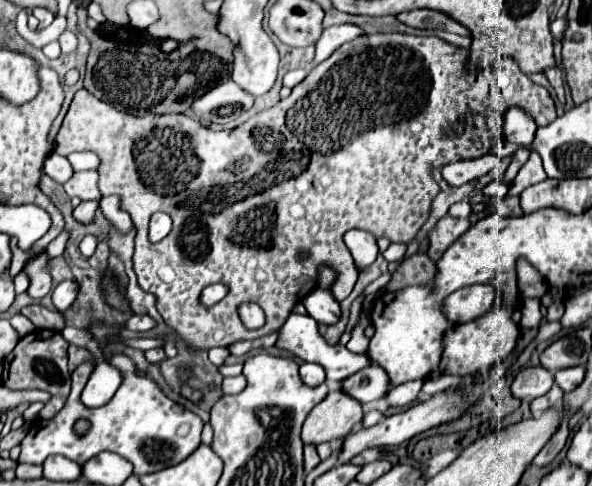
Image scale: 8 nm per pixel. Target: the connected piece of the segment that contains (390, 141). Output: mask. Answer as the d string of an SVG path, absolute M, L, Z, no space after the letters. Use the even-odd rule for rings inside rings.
M404 33L362 35L362 39L354 39L350 43L344 43L326 61L318 63L306 75L306 79L300 81L292 89L292 93L286 99L280 99L274 107L256 113L252 119L248 119L246 123L238 125L232 131L210 131L208 127L202 127L198 121L192 121L190 117L186 117L182 113L174 113L174 115L154 115L154 113L150 113L150 115L144 115L144 117L134 117L134 115L116 111L110 103L96 99L86 89L78 89L72 103L70 103L70 107L68 107L68 113L62 121L62 127L60 127L60 131L54 139L54 153L68 155L72 151L92 151L100 157L98 189L100 189L102 195L112 195L112 193L120 195L122 207L130 213L130 217L134 221L134 227L136 227L134 273L138 277L138 285L144 291L148 291L156 297L156 309L162 315L164 323L168 327L172 327L186 341L186 345L190 345L190 349L228 347L228 345L234 345L238 341L258 339L258 337L270 335L276 329L280 329L282 323L286 321L286 317L290 315L292 307L298 303L298 299L304 299L318 285L318 269L320 267L334 267L336 285L332 285L330 291L332 291L336 301L344 301L354 289L354 283L358 279L358 271L354 271L354 263L348 261L348 251L346 251L346 245L342 241L342 235L350 229L366 229L366 231L374 233L376 237L388 237L394 243L410 243L416 237L416 233L420 231L420 227L424 225L424 221L428 219L430 205L432 205L434 197L440 193L440 187L432 177L432 169L442 169L446 163L458 161L458 157L476 159L476 157L482 157L482 155L490 153L492 145L498 139L502 139L502 131L494 131L494 123L502 123L504 113L510 107L524 109L530 117L534 117L538 127L544 127L544 125L548 125L556 119L556 107L554 107L554 101L552 101L550 93L544 87L540 87L532 81L528 83L528 77L518 69L518 65L512 59L498 61L498 65L492 73L472 73L472 71L466 69L466 63L468 63L468 51L466 49L454 47L454 45L450 45L450 43L446 43L438 37L416 37L416 35L404 35ZM358 105L362 107L362 111L354 111ZM454 123L464 123L466 127L462 131L450 133L450 127ZM354 125L374 125L374 127L362 129L360 133L356 133ZM156 211L168 213L172 217L174 225L172 225L172 231L160 243L150 243L148 241L148 221L150 221L150 215L156 213ZM250 211L252 211L252 227L242 223L242 221L248 221L246 217L248 217ZM302 251L306 251L306 257L300 257ZM278 267L288 269L288 277L284 281L278 281L278 277L276 277ZM212 283L230 285L230 293L220 303L216 303L212 307L204 307L200 303L200 291L206 285L212 285ZM244 301L256 301L266 311L266 325L264 327L260 327L256 331L248 331L240 323L236 309Z

